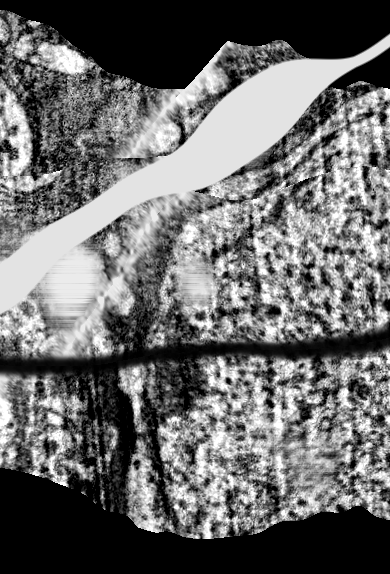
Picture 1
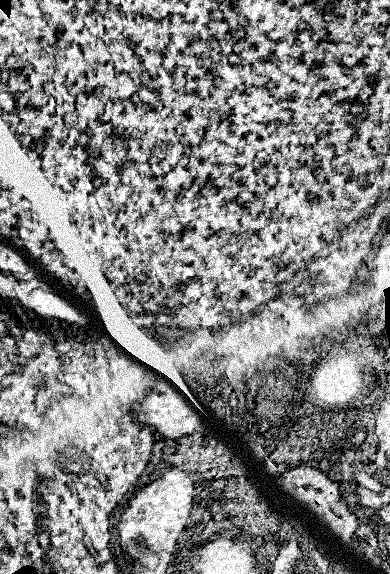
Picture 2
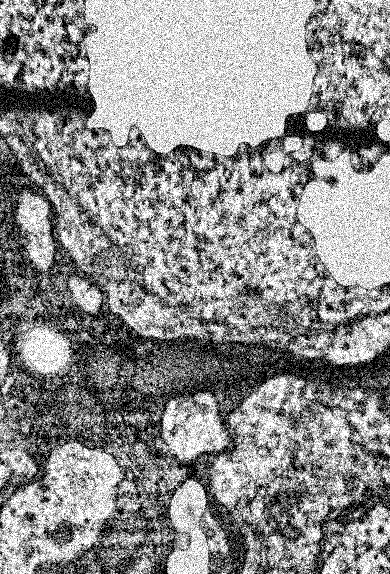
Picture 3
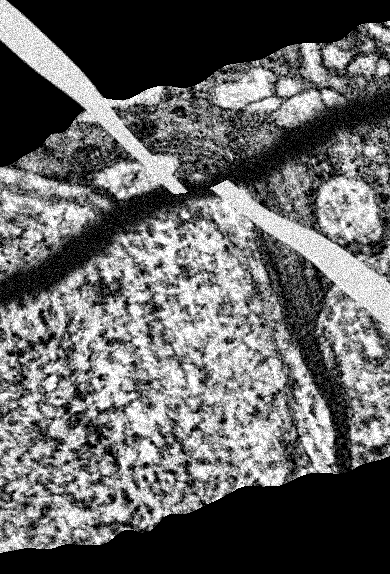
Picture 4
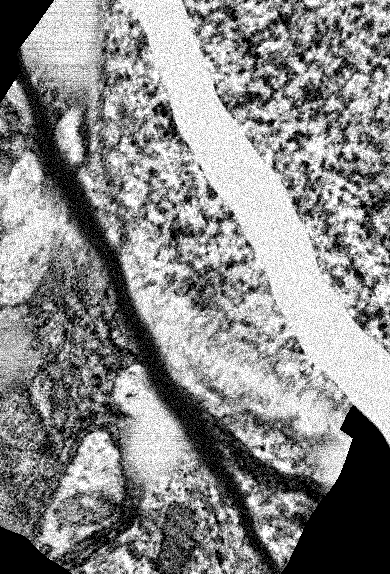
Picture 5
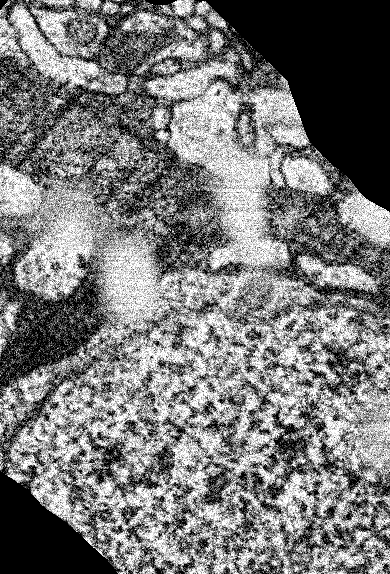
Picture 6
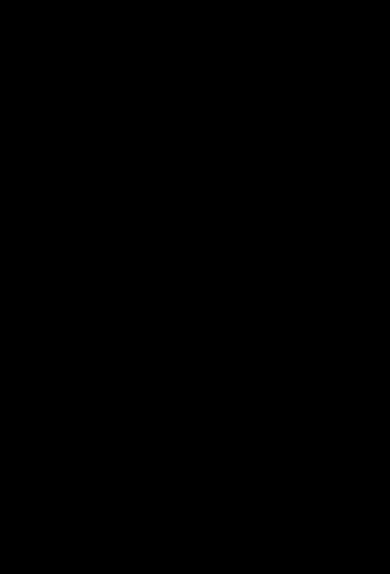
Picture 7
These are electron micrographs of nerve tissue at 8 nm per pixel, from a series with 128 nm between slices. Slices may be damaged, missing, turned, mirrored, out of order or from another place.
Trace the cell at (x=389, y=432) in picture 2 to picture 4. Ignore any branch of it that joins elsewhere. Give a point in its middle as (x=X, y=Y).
(x=255, y=85)

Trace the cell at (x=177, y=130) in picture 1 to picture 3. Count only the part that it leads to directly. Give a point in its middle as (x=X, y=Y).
(x=88, y=298)

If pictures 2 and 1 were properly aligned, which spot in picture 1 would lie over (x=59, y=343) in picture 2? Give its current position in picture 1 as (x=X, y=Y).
(x=87, y=385)

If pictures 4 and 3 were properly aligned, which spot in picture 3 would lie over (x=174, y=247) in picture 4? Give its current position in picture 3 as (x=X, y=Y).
(x=180, y=257)

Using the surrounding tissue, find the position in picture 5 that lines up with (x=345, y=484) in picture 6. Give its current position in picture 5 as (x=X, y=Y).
(x=328, y=75)

